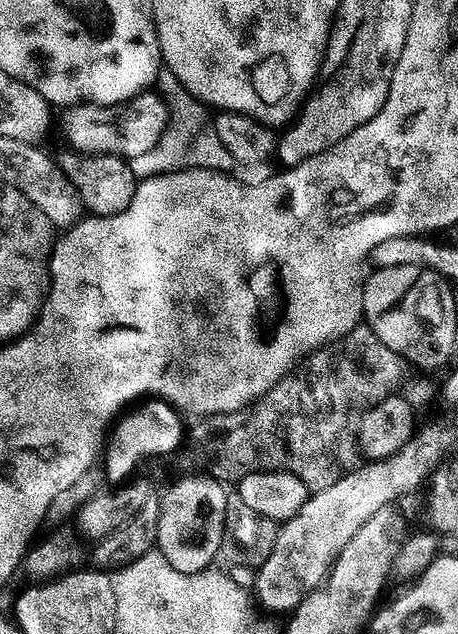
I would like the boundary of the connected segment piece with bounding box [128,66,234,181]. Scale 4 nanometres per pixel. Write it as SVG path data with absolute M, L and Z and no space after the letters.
M161 66L158 70L155 87L160 97L168 103L168 125L162 138L158 138L158 146L154 146L154 150L146 150L146 154L138 154L138 158L128 161L137 181L167 172L186 172L191 168L231 173L234 162L230 158L230 150L226 150L218 139L212 125L213 113L206 105L194 98L194 94L190 94L190 90L186 90L186 86L182 86L182 82L178 82L178 78L174 78L172 71L166 67Z

